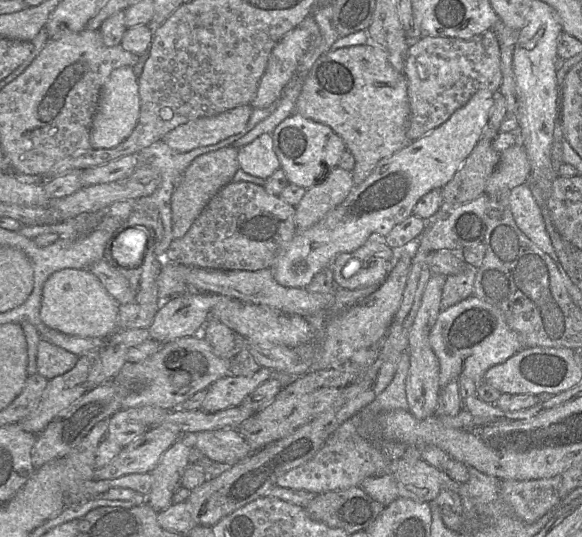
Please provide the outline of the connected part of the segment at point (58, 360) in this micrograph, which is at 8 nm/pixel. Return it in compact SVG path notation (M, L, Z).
M41 340L37 352L37 374L47 380L53 379L73 369L78 359L76 354Z

